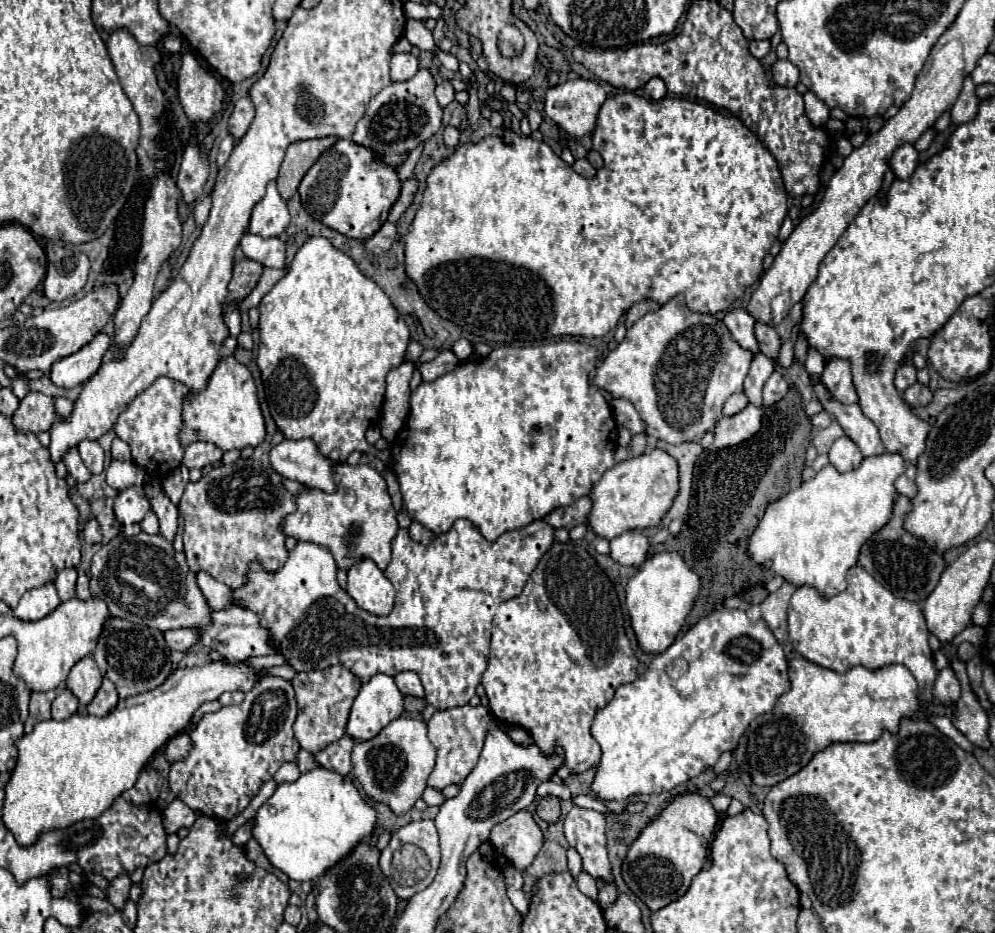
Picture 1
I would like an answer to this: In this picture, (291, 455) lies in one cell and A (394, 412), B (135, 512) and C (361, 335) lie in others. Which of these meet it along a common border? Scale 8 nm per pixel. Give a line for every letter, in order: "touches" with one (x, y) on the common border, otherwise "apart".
A: apart
B: apart
C: touches (314, 444)

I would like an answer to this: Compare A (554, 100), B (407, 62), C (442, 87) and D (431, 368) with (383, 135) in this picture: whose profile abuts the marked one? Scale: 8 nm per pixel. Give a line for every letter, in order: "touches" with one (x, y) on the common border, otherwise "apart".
A: apart
B: touches (408, 79)
C: touches (436, 97)
D: apart

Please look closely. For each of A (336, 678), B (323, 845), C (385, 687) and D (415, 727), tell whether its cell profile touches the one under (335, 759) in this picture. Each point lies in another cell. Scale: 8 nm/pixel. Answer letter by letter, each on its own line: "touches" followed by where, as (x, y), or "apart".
A: touches (330, 744)
B: touches (332, 770)
C: touches (351, 737)
D: touches (350, 758)

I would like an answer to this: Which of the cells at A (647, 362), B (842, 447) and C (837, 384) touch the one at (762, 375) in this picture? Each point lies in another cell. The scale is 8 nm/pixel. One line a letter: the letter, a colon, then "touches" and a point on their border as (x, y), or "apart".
A: touches (747, 374)
B: apart
C: apart

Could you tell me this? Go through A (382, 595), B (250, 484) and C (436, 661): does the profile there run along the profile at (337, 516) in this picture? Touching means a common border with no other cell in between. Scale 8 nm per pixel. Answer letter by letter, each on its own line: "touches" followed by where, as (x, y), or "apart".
A: touches (367, 558)
B: touches (287, 513)
C: touches (322, 546)

